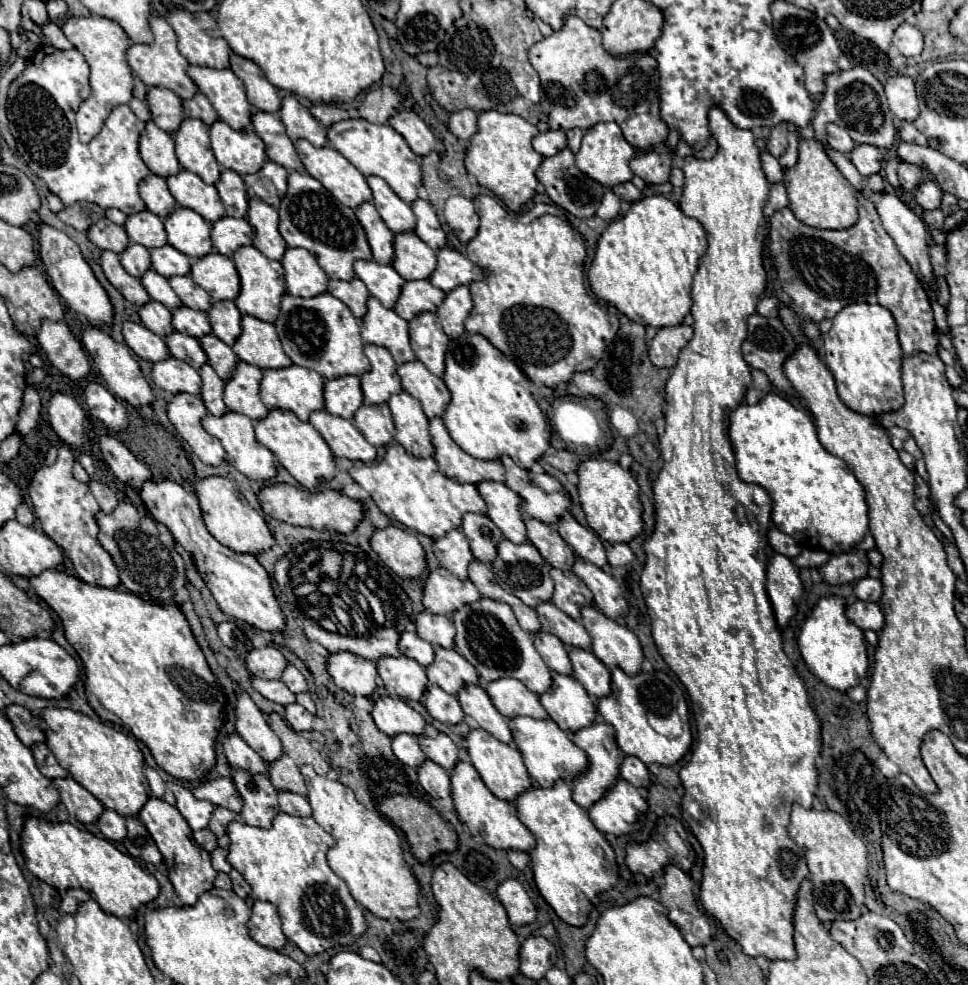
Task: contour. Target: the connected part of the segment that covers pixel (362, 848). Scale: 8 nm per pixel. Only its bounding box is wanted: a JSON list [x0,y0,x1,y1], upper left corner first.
[301,765,419,921]

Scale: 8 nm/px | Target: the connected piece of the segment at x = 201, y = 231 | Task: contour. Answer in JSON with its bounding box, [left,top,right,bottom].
[163,205,213,257]

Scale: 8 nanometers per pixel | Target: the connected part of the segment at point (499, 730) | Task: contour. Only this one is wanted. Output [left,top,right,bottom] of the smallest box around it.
[457,685,513,743]

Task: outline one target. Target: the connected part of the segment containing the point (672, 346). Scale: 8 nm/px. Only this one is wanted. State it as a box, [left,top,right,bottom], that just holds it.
[649,325,693,369]

